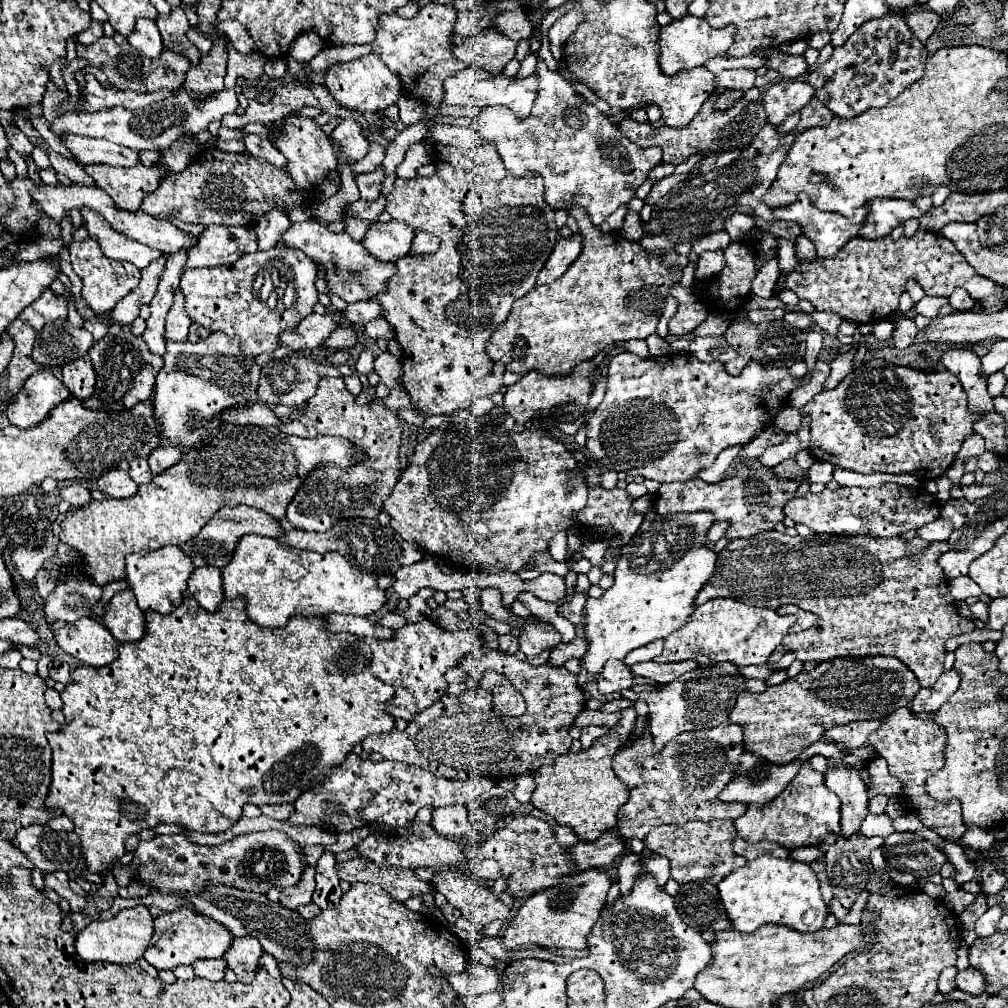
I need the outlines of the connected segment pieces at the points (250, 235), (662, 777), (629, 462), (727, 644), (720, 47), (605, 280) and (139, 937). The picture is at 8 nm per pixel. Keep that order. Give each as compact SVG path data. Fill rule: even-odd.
M209 225L199 235L197 247L189 251L187 269L213 267L223 263L235 263L241 255L257 251L257 237L253 227L225 227Z
M723 723L713 729L705 731L689 731L685 735L679 735L673 739L673 743L665 745L665 751L661 755L653 755L653 739L649 735L649 729L643 737L633 741L629 749L623 749L613 759L613 769L621 781L627 783L631 797L625 805L621 805L617 813L617 831L625 839L645 839L647 833L653 827L671 823L671 825L683 825L687 821L713 821L713 819L731 819L735 821L741 817L747 809L743 803L723 803L717 799L719 791L725 789L729 779L733 777L733 771L737 769L737 759L743 749L743 727L737 723Z
M621 353L615 355L611 365L609 365L609 385L607 385L607 393L605 399L601 401L601 405L595 409L595 413L591 415L591 419L587 421L587 451L589 455L605 469L613 469L617 473L627 473L627 475L643 475L645 479L655 479L659 483L669 483L669 481L689 481L697 475L697 471L711 467L713 461L717 459L717 455L723 449L729 449L733 445L745 445L749 441L755 439L755 435L759 431L763 431L765 427L769 427L773 423L773 419L777 417L777 413L781 413L787 407L787 397L793 389L799 387L799 379L793 377L789 373L789 369L785 367L767 367L761 361L749 361L747 367L743 369L743 373L739 377L733 377L727 373L723 363L703 363L697 357L693 357L691 353L681 353L681 355L669 355L669 357L653 357L653 359L641 359L633 353Z
M709 599L701 607L695 609L689 623L681 629L669 635L665 639L665 647L661 655L657 655L655 663L677 663L693 659L701 667L709 667L713 663L729 661L737 667L747 665L763 665L767 663L769 655L781 645L783 637L789 633L789 627L795 623L793 615L777 615L773 609L745 605L735 599Z
M685 15L681 19L673 19L669 25L661 27L659 31L659 67L665 75L675 75L681 69L695 69L701 67L707 59L725 57L725 51L733 45L735 27L713 29L705 19Z
M569 207L567 213L579 223L579 233L583 233L583 253L561 279L535 287L529 295L525 295L525 299L519 299L507 321L493 331L485 345L485 351L493 361L505 363L505 367L517 375L525 375L529 371L569 375L577 363L593 359L609 343L647 339L655 333L655 327L663 315L665 299L671 297L671 287L683 277L687 259L677 255L673 249L647 251L639 243L627 241L621 233L599 231L589 223L589 219L581 219L581 209L577 207Z
M137 905L133 909L119 911L109 921L93 921L93 923L89 923L77 935L75 949L77 949L79 957L83 961L87 961L87 963L109 961L109 963L119 963L119 965L131 965L131 963L137 963L143 957L145 947L151 941L151 935L153 935L153 915L149 913L149 909L145 905Z

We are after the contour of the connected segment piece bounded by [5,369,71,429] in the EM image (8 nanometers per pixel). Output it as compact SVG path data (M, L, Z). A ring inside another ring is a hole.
M39 369L23 383L5 413L13 425L31 429L43 423L51 411L67 399L71 399L69 389L49 369Z

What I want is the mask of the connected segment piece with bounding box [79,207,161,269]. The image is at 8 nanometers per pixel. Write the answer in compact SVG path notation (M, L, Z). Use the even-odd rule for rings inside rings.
M81 207L81 217L83 217L83 227L87 229L89 237L97 239L97 243L101 245L101 251L109 257L109 259L117 259L117 261L129 261L133 263L137 269L145 269L153 259L159 259L159 251L145 247L137 241L133 241L131 237L115 231L105 219L101 219L101 215L97 215L93 209L89 207Z

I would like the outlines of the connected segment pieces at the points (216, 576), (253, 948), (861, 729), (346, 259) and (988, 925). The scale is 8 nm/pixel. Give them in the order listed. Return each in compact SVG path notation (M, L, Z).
M201 567L195 569L193 575L189 577L189 593L197 599L197 603L213 613L225 599L223 595L223 579L221 579L221 569L217 567Z
M235 937L223 959L227 961L229 969L237 975L237 981L251 983L259 965L261 951L263 949L255 937Z
M877 721L877 723L847 723L847 725L831 727L823 733L823 741L841 743L847 749L855 749L855 747L865 745L869 733L877 731L879 725L881 725L881 721Z
M313 219L305 223L291 223L281 235L279 243L291 249L301 249L309 259L313 259L317 267L323 269L323 279L327 281L329 293L341 297L345 303L375 299L379 293L387 291L389 279L397 273L395 261L381 261L373 257L363 243L351 239L347 233L333 233L327 229L327 225L321 225Z
M999 905L989 907L989 909L977 919L977 923L975 923L977 935L979 935L979 937L989 937L989 935L993 935L993 933L997 931L997 923L999 923L1001 915L1003 915L1003 909L1001 909Z

